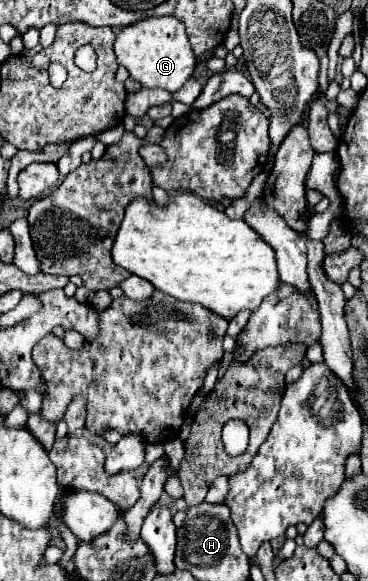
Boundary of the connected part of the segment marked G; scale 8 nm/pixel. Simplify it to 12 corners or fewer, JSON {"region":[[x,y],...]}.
{"region":[[184,24],[120,28],[118,64],[144,88],[176,92],[196,62]]}

